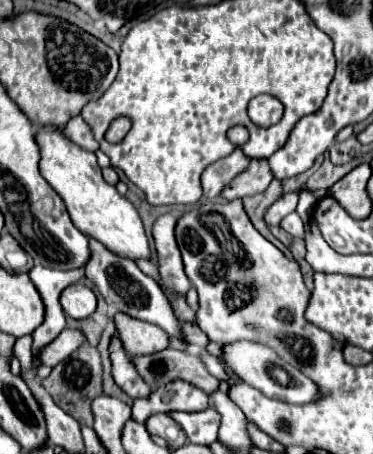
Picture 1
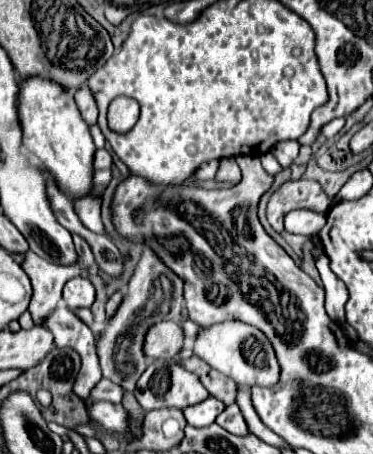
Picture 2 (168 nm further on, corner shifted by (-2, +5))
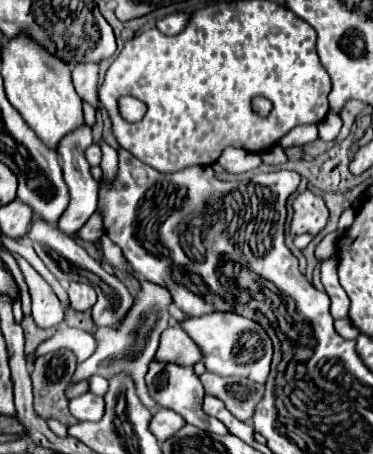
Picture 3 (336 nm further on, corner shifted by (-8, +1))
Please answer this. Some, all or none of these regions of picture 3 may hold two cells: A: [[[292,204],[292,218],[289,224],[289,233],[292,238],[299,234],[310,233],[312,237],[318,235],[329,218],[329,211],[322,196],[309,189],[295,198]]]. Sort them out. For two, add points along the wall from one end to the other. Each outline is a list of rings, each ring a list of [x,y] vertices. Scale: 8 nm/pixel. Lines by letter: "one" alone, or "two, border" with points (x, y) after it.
A: one

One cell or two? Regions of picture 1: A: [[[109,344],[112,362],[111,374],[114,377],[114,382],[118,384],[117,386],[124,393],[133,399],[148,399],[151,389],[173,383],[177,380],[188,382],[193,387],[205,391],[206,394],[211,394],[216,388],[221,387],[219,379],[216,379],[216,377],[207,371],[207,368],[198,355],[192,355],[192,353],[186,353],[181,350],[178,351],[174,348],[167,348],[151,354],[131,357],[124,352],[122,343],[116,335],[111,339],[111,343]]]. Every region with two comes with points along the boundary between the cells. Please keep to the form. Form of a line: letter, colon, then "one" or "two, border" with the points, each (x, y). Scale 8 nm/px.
A: two, border (131, 357), (130, 361), (136, 373), (151, 388)

